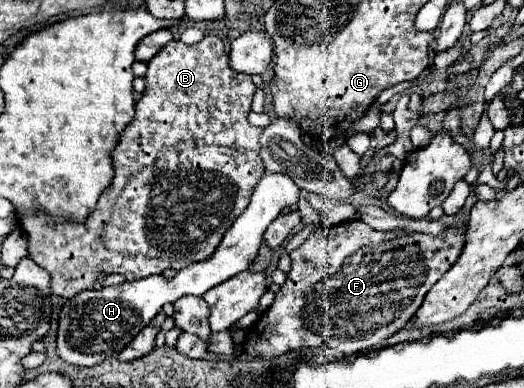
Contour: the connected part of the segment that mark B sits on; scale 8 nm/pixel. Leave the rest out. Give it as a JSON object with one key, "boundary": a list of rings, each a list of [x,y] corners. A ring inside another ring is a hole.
{"boundary":[[[207,35],[197,45],[185,45],[183,41],[167,43],[149,61],[149,69],[145,75],[145,83],[147,83],[145,93],[141,101],[135,105],[135,121],[125,129],[113,153],[113,155],[125,155],[129,163],[145,163],[145,165],[129,179],[129,163],[113,163],[115,179],[103,191],[97,209],[91,213],[91,217],[85,223],[51,225],[47,215],[37,213],[31,217],[31,221],[35,219],[35,223],[21,225],[21,229],[27,235],[29,249],[33,251],[33,255],[29,257],[51,275],[51,287],[55,295],[71,299],[81,291],[93,289],[101,273],[105,275],[121,273],[125,275],[127,281],[135,281],[149,275],[161,275],[165,269],[179,271],[191,263],[208,259],[214,253],[221,243],[223,233],[249,205],[253,187],[259,183],[263,175],[261,157],[259,157],[259,135],[263,129],[247,121],[257,87],[251,83],[249,75],[235,73],[227,65],[229,65],[229,57],[219,37]],[[123,255],[145,255],[153,259],[123,257]]]}

